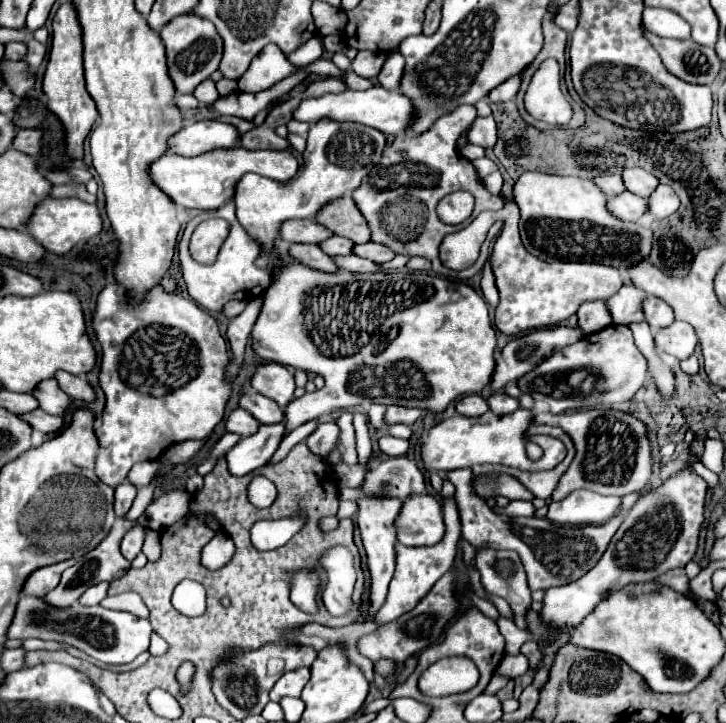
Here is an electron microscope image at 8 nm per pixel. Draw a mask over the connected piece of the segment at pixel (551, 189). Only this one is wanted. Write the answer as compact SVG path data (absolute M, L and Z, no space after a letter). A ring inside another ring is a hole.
M523 173L515 183L513 199L521 209L521 241L543 261L575 259L627 269L649 259L653 231L615 217L607 209L609 197L591 179Z

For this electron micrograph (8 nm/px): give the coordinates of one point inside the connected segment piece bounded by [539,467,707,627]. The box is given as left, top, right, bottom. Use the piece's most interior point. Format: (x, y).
(660, 532)

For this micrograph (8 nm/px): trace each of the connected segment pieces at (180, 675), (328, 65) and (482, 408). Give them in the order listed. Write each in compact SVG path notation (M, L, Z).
M185 661L184 663L182 663L182 665L177 670L176 678L177 681L179 681L179 685L181 686L182 693L187 693L194 672L195 672L195 667L189 661Z
M319 59L317 63L313 63L309 67L309 73L317 73L317 75L331 75L331 77L345 77L347 71L341 71L339 67L333 65L333 61L323 61Z
M467 395L467 397L463 397L455 407L457 407L457 413L467 415L467 417L483 415L483 413L489 411L487 399L483 399L481 395Z

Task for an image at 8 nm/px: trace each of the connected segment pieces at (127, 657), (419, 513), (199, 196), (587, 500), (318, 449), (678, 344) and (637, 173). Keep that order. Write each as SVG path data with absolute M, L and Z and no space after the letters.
M21 597L17 603L15 619L9 627L9 639L55 639L65 641L71 647L77 647L97 661L103 663L131 663L137 655L149 649L149 637L151 637L151 625L147 619L139 619L127 611L111 611L101 605L95 607L83 607L73 605L69 609L55 609L49 607L39 597Z
M431 495L409 497L395 523L399 543L405 547L429 547L443 539L445 523L441 503Z
M217 149L213 153L203 153L197 157L183 157L167 153L149 167L149 175L157 187L161 187L173 203L187 209L219 209L223 203L233 199L235 185L245 173L259 173L267 179L285 183L295 177L299 169L297 159L291 151L249 151L237 149Z
M577 489L563 501L549 505L549 521L555 525L601 525L621 507L619 497L599 495L589 489Z
M335 422L320 424L316 430L306 439L306 445L315 455L321 455L327 459L327 453L337 443L337 425Z
M675 321L669 327L663 327L655 333L655 345L659 351L671 353L679 359L687 359L695 351L697 335L693 327L689 327L689 323Z
M625 169L623 173L623 179L625 179L625 187L627 191L635 193L635 195L641 195L641 197L649 197L651 191L657 189L659 185L659 179L643 169Z

